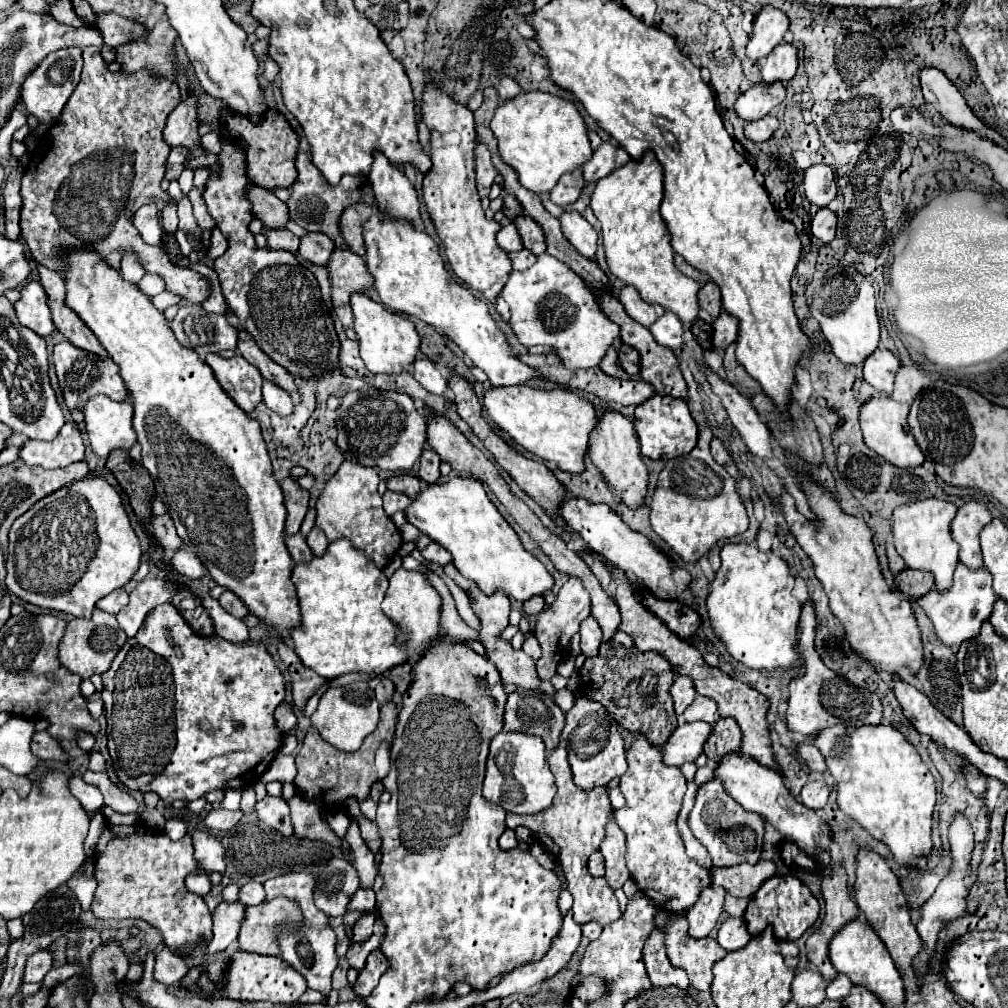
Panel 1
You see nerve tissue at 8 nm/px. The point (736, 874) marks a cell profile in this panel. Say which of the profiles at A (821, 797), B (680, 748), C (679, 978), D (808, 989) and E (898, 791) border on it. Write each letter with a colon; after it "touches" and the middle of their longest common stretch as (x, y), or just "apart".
A: apart
B: apart
C: apart
D: apart
E: apart

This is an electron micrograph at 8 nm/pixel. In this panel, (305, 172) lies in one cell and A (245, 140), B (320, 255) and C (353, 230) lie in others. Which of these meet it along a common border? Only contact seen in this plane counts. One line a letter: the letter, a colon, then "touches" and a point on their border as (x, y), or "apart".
A: touches (295, 168)
B: touches (322, 232)
C: touches (349, 206)

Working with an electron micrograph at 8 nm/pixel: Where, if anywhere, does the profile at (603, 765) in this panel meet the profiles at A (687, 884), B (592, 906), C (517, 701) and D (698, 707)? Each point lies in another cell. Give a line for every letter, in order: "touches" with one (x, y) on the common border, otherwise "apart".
A: touches (626, 763)
B: touches (572, 772)
C: touches (563, 726)
D: apart

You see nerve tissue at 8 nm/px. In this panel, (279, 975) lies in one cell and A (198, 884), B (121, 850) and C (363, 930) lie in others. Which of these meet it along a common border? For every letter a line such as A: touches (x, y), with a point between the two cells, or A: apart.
A: apart
B: touches (223, 979)
C: apart

